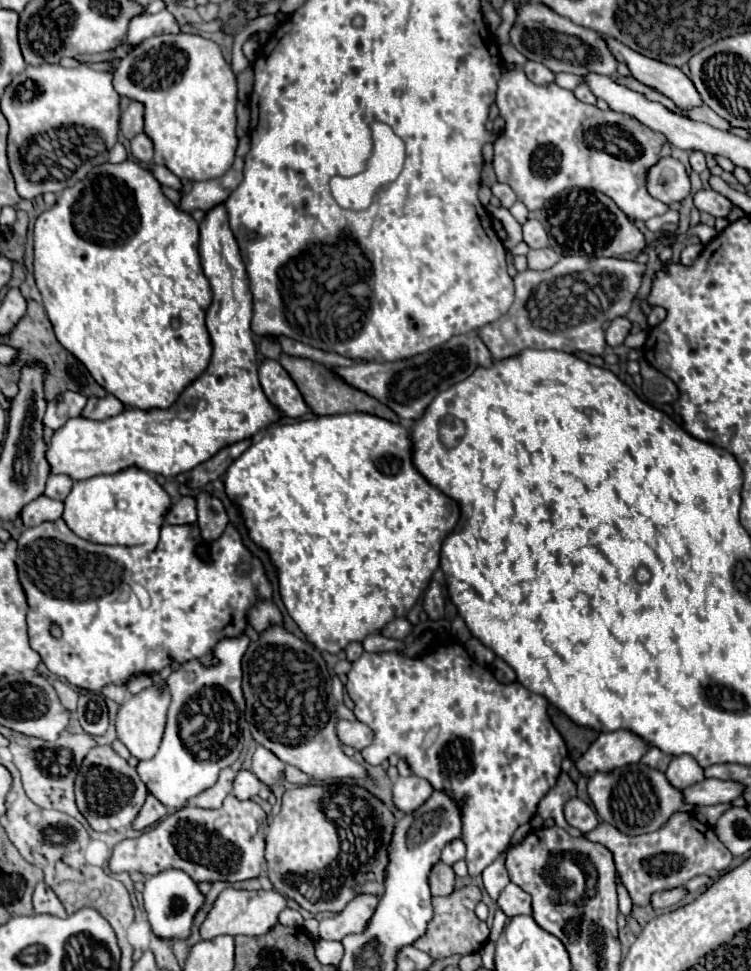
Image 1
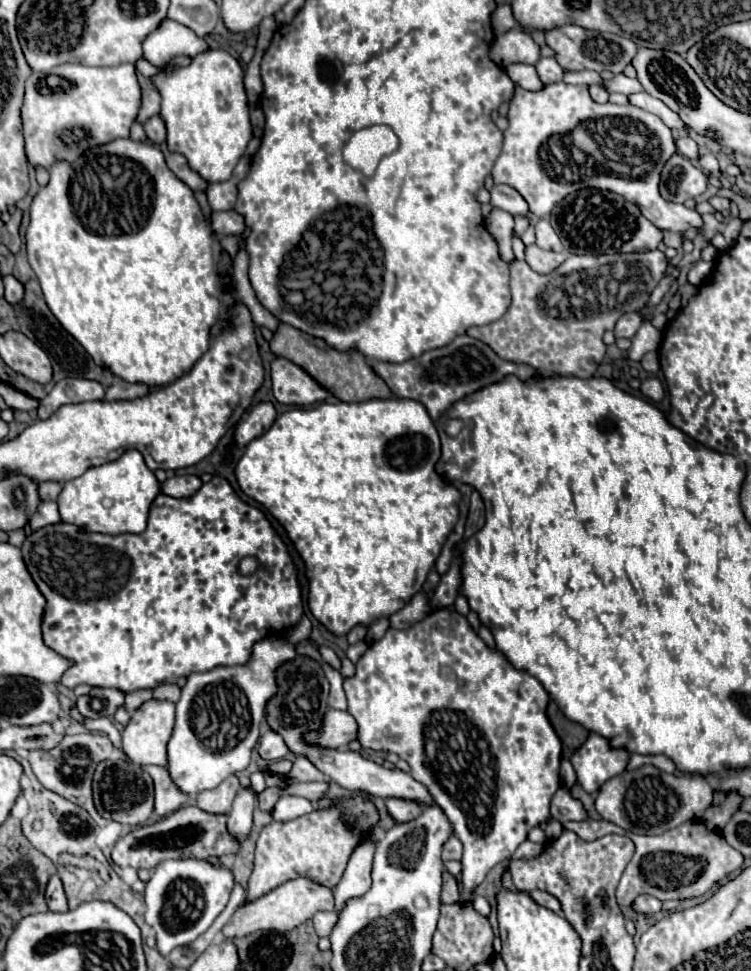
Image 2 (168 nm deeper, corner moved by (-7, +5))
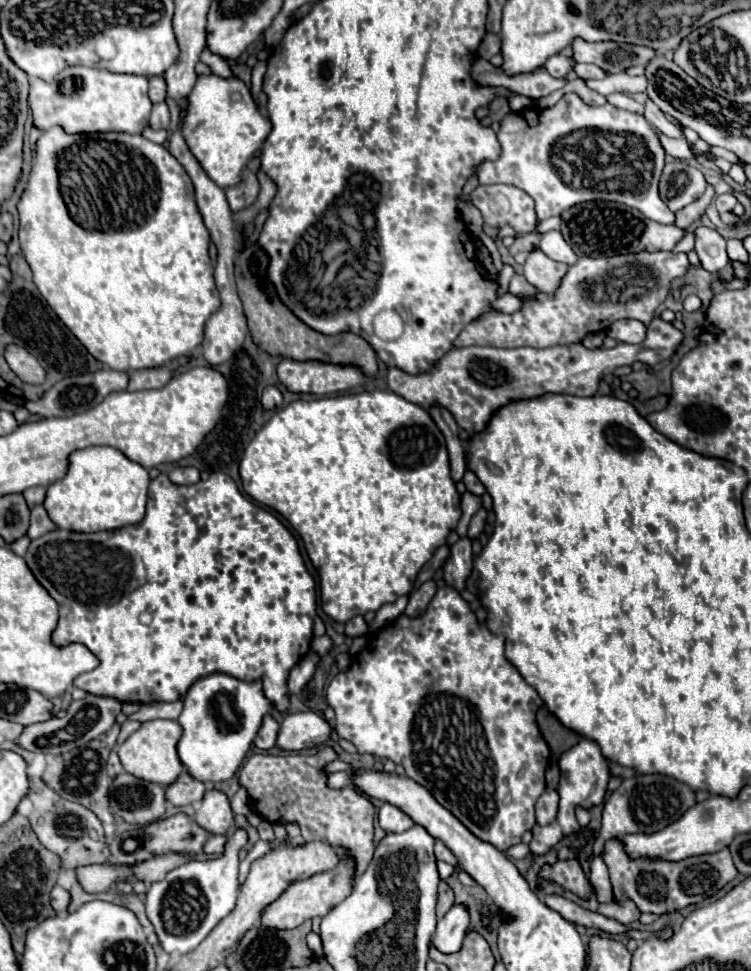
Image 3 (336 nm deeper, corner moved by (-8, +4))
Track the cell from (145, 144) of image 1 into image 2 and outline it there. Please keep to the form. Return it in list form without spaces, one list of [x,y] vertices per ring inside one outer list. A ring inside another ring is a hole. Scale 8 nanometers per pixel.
[[[153,115],[153,119],[147,119],[145,123],[145,133],[147,133],[147,139],[155,145],[161,145],[165,141],[165,123],[159,115]]]

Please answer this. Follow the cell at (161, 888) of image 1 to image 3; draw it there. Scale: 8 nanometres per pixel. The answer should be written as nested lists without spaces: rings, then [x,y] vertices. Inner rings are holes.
[[[234,828],[226,838],[224,852],[218,858],[184,862],[170,870],[164,880],[150,884],[150,890],[146,892],[146,916],[168,954],[192,952],[210,934],[210,930],[232,912],[238,898],[238,860],[240,850],[248,842],[248,832],[244,828]]]

